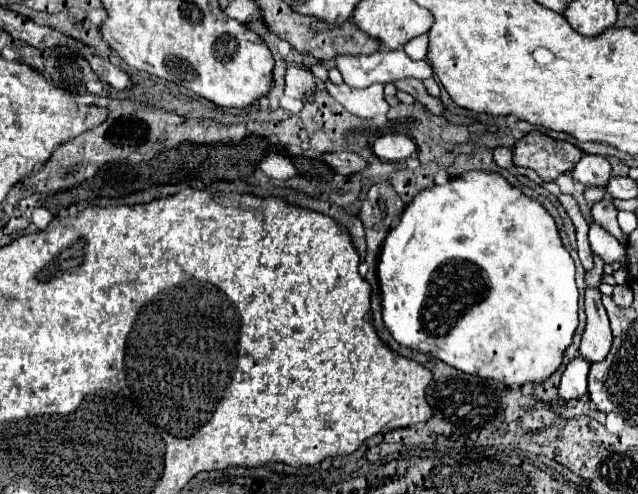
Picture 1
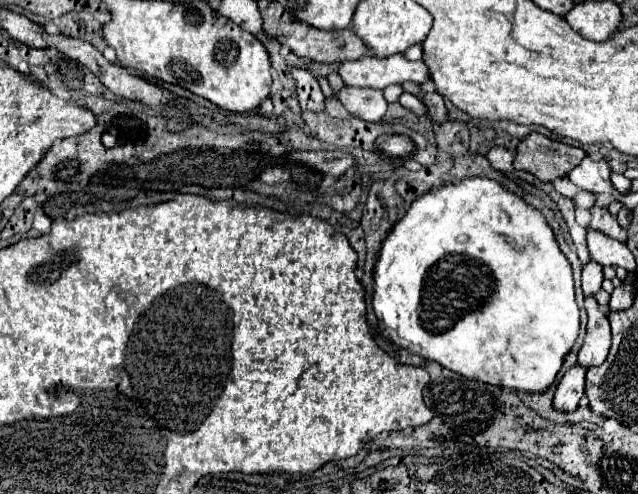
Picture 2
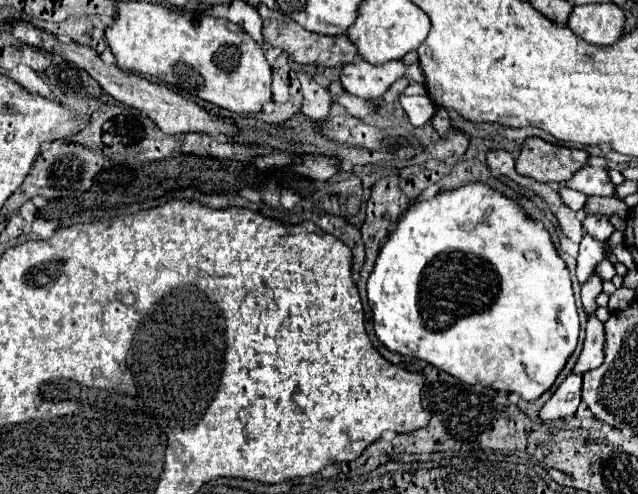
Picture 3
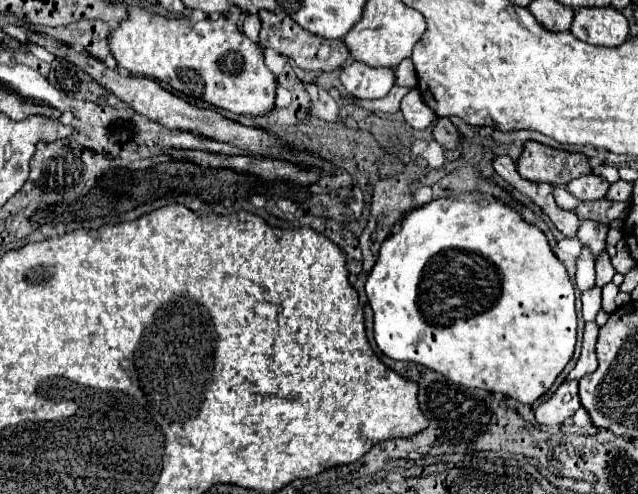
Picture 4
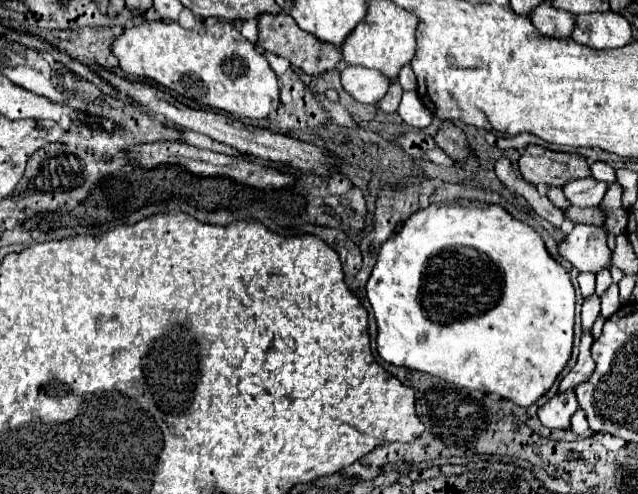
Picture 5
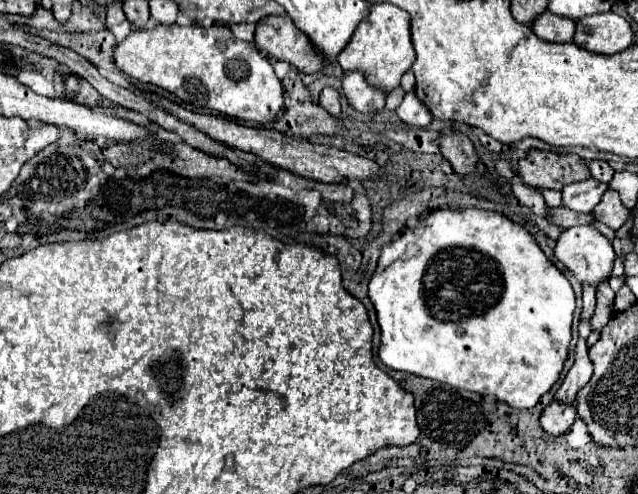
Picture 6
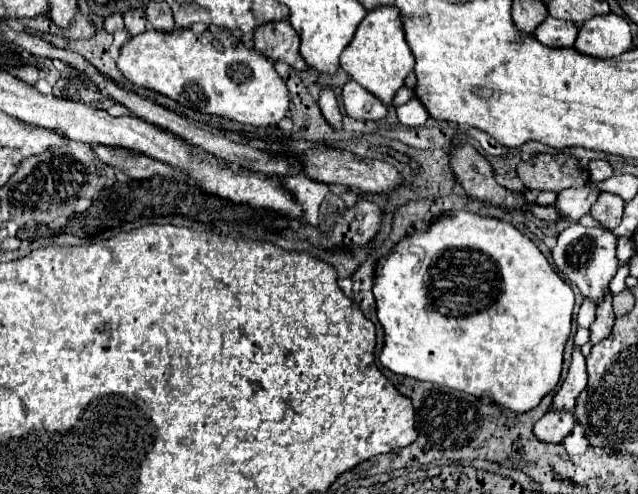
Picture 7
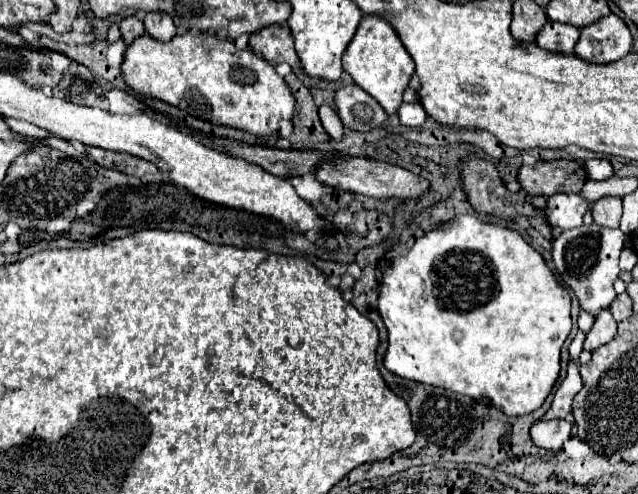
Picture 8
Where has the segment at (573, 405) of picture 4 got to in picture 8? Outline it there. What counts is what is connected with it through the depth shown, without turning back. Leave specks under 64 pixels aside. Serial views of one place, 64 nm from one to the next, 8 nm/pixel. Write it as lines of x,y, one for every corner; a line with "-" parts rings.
540,420
530,428
530,436
536,446
546,450
560,450
562,444
570,438
572,422
560,420

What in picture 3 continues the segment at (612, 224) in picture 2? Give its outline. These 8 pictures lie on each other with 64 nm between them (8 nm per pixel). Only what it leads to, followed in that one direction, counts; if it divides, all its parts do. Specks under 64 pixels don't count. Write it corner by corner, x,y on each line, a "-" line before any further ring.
588,214
582,226
588,234
592,234
598,240
608,240
614,234
614,226
610,224
608,216
602,216
602,214

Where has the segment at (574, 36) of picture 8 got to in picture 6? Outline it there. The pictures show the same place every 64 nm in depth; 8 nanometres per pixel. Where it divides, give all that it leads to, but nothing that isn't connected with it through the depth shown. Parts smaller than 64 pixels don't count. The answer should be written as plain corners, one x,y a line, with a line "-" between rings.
548,10
536,16
536,20
532,22
534,34
548,42
570,42
574,36
574,28
576,28
574,20
568,20
566,16
560,18

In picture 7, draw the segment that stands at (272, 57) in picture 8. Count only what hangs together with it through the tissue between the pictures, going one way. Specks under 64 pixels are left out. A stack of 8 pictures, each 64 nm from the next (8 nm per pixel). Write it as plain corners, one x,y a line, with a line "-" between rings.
268,22
254,30
254,48
272,62
286,62
296,70
308,70
300,54
300,34
290,22

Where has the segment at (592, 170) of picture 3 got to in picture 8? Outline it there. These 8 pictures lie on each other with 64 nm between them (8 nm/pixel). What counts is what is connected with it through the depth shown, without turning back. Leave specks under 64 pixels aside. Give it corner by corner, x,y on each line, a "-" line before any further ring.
556,194
548,198
546,218
554,228
570,230
582,226
582,216
588,208
590,202
582,194

